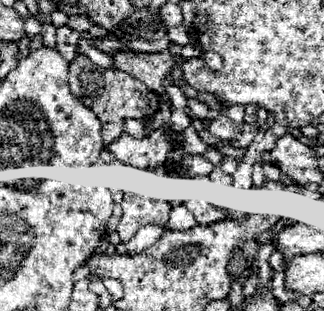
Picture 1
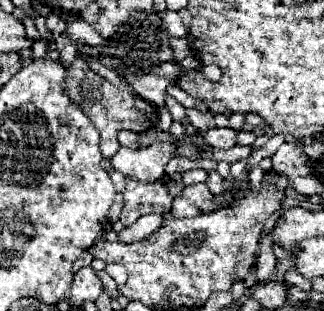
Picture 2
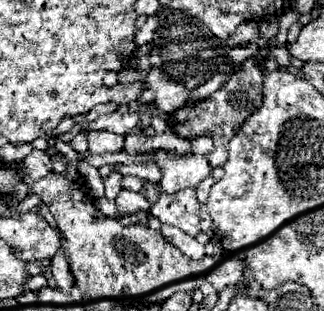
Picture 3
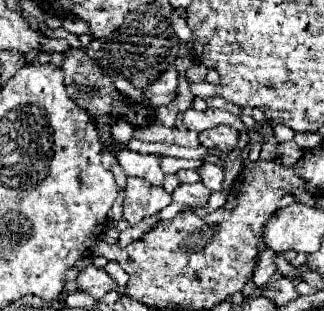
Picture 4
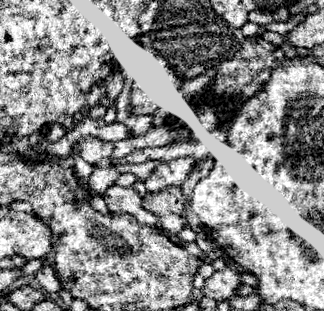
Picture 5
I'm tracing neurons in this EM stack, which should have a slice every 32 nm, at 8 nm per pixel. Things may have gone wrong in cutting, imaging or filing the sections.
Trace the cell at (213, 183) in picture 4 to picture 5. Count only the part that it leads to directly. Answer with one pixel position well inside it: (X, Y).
(104, 178)

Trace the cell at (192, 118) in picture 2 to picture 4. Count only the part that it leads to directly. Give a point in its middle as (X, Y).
(201, 121)

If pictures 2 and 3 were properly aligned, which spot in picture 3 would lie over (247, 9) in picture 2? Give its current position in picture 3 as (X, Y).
(77, 17)

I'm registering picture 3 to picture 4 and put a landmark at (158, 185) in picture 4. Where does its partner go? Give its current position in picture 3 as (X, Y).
(165, 194)

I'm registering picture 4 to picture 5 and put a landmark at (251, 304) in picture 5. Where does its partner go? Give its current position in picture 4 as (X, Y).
(68, 299)

